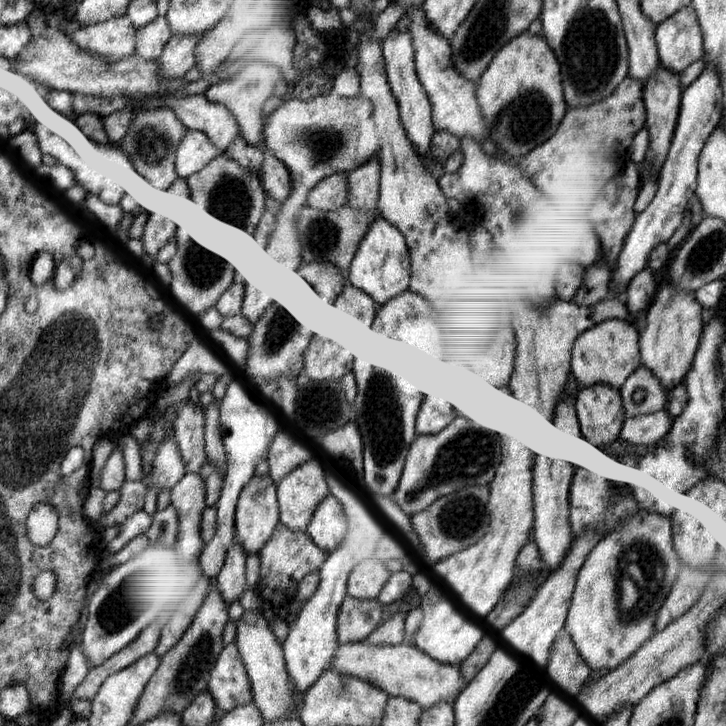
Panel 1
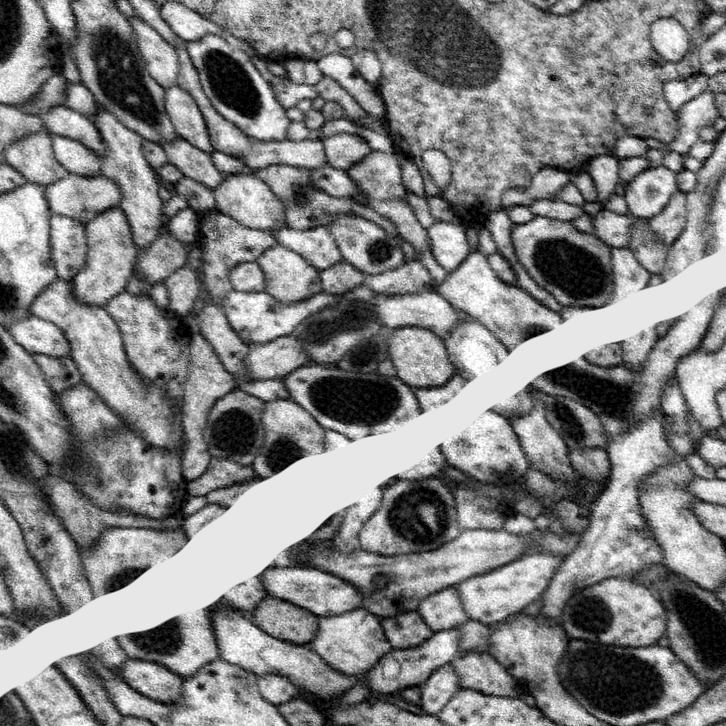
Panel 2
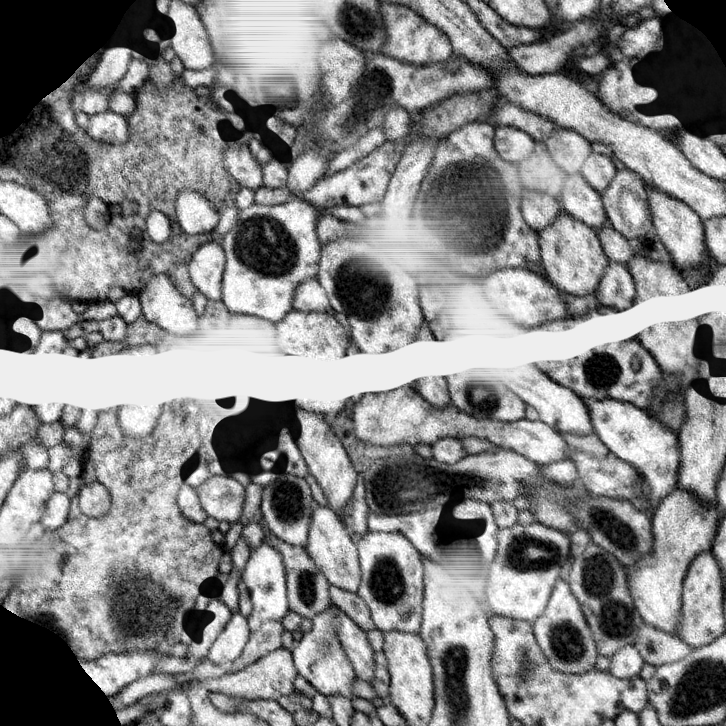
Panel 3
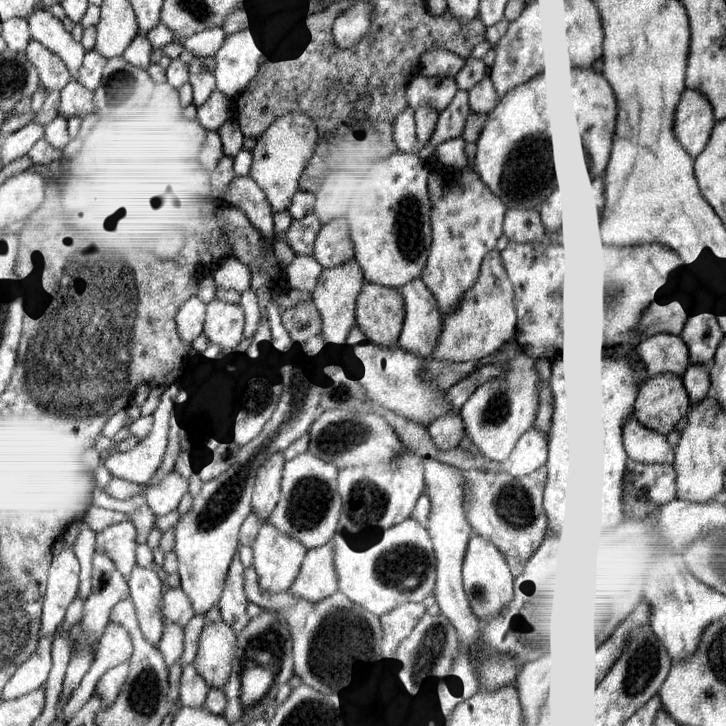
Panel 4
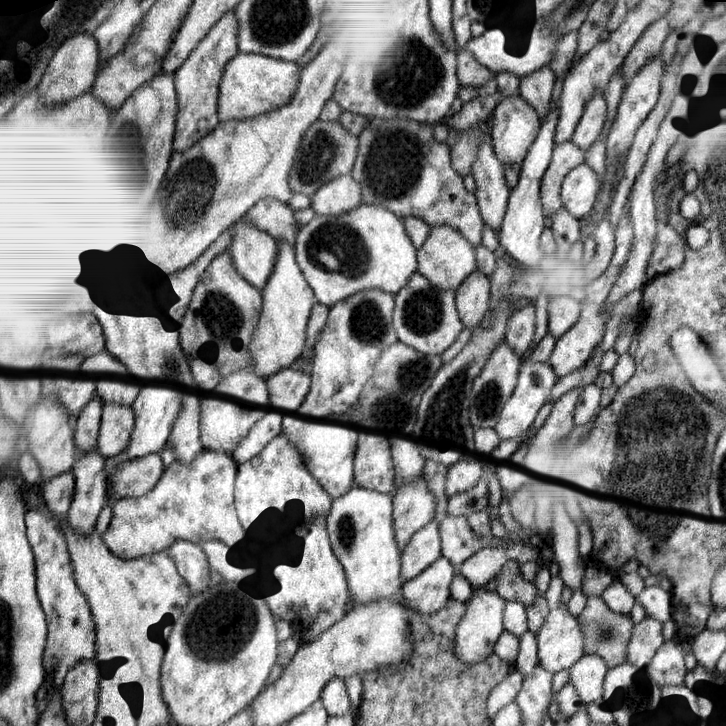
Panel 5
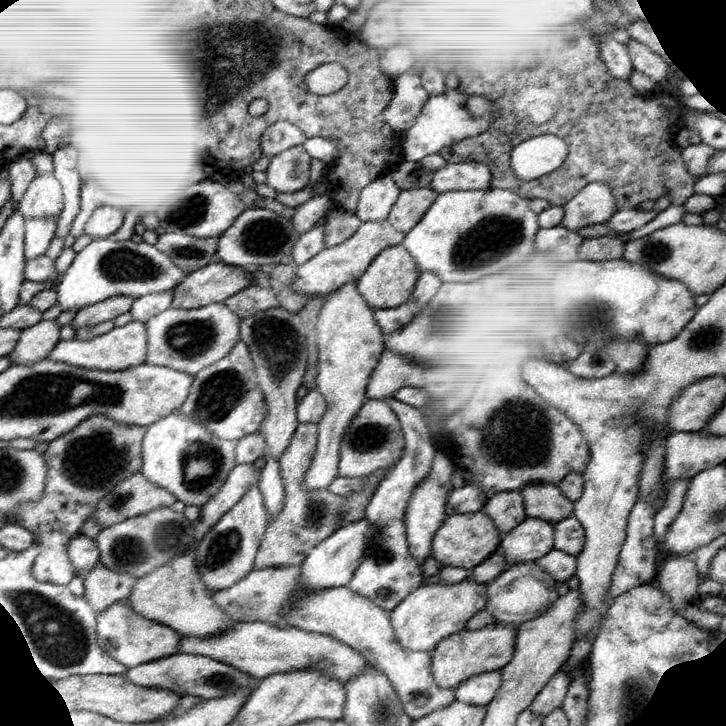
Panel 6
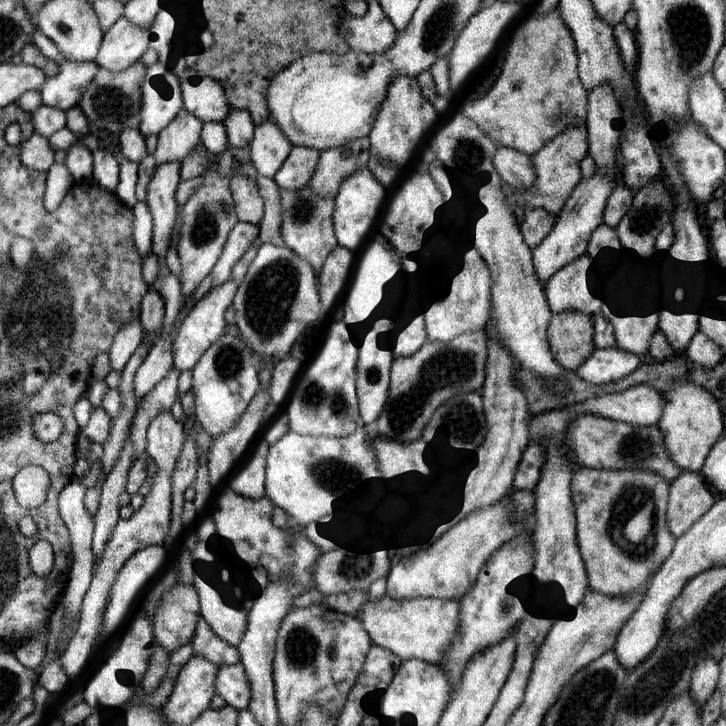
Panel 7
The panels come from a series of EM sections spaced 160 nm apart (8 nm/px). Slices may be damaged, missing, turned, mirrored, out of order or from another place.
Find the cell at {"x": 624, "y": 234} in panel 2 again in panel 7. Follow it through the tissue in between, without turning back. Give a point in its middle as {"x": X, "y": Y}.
{"x": 163, "y": 205}

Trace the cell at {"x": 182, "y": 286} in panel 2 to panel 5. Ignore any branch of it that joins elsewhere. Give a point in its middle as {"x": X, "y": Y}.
{"x": 334, "y": 197}

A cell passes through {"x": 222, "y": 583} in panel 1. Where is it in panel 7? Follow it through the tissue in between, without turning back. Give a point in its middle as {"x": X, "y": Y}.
{"x": 226, "y": 449}

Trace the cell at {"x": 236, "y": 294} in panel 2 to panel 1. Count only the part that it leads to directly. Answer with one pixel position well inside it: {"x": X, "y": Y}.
{"x": 312, "y": 641}

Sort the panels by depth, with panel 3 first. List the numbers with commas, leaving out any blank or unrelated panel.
3, 6, 4, 5, 7, 1, 2

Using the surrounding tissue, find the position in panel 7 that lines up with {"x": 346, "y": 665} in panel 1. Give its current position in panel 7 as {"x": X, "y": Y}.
{"x": 316, "y": 611}

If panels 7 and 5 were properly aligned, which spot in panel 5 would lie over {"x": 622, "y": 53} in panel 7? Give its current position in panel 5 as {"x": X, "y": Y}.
{"x": 53, "y": 648}

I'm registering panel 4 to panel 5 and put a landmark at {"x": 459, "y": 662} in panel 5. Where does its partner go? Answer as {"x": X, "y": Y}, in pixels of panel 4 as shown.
{"x": 300, "y": 122}

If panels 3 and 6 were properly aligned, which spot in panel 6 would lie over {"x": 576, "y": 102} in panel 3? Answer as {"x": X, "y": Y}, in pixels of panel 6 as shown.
{"x": 616, "y": 546}

